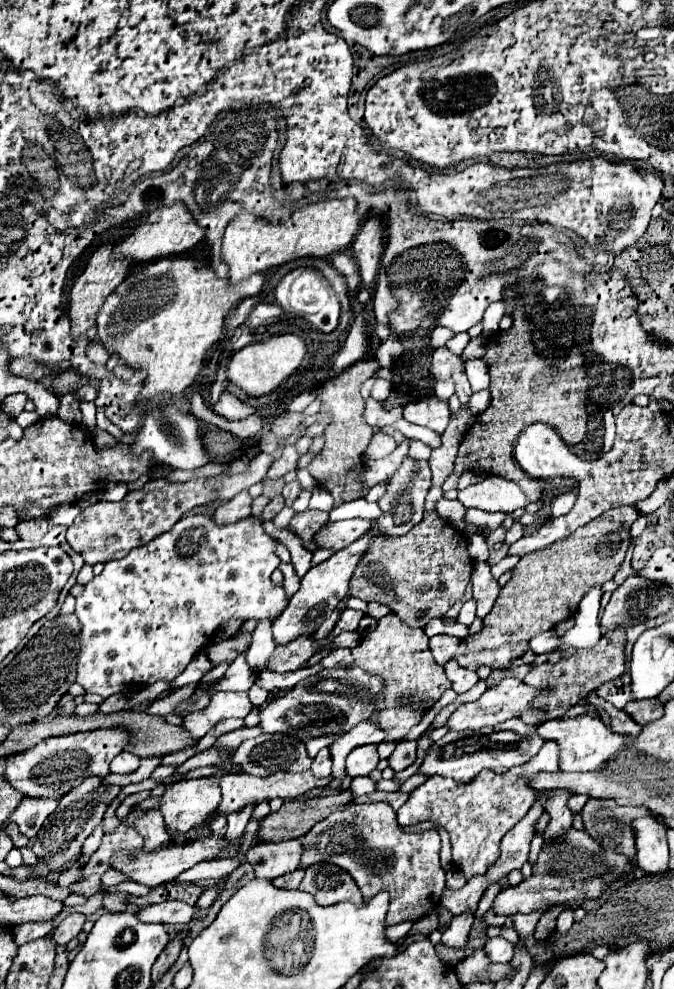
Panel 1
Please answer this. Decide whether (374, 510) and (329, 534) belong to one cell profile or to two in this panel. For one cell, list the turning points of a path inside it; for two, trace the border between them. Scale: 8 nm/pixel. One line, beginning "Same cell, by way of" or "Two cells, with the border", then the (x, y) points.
Two cells, with the border (330, 523), (334, 521), (350, 520), (357, 518), (372, 520), (375, 522)

